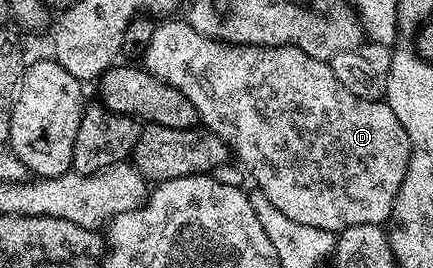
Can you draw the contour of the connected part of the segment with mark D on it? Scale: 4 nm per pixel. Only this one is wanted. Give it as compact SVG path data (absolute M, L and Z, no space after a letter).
M173 20L162 21L165 22L162 26L161 23L154 25L151 40L146 44L143 51L144 69L159 80L171 84L171 88L183 92L183 96L187 96L187 100L191 100L200 125L204 129L210 130L215 136L219 136L219 140L223 140L229 145L232 157L240 163L244 173L250 179L253 177L253 182L257 185L254 187L260 194L267 196L267 200L271 200L271 204L275 204L275 208L279 208L279 212L283 212L283 216L287 216L287 220L295 220L295 224L311 224L311 228L323 228L330 232L340 232L359 224L381 226L390 221L393 201L399 192L399 184L403 184L403 176L407 174L410 144L407 132L403 132L403 124L399 124L395 112L391 112L391 108L384 100L360 98L347 92L347 88L343 88L343 84L339 84L339 80L335 80L335 72L331 72L328 61L307 56L297 47L233 45L201 35L185 20L180 20L180 22L169 21Z

